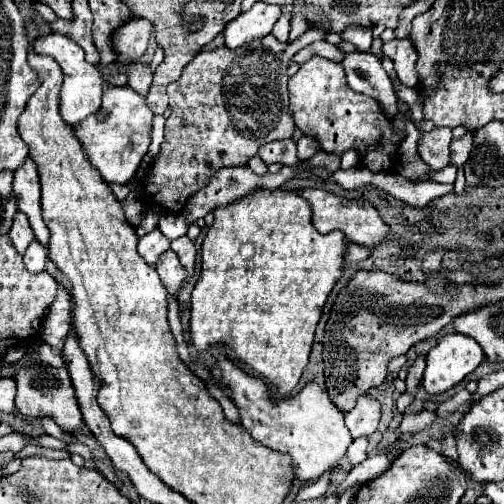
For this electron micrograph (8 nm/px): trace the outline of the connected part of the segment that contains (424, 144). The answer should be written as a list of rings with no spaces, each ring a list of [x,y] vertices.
[[[433,128],[431,132],[421,134],[417,150],[425,164],[435,170],[441,170],[449,164],[449,144],[451,144],[451,128]]]

